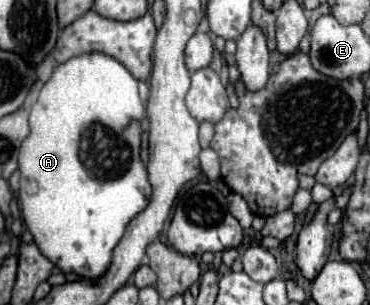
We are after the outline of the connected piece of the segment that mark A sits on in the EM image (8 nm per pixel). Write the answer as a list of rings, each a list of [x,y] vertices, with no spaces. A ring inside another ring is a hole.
[[[86,53],[60,63],[52,77],[42,87],[36,105],[30,111],[30,135],[22,141],[18,155],[20,169],[20,205],[28,231],[34,235],[34,243],[54,265],[64,273],[76,273],[80,277],[96,279],[104,275],[112,259],[112,249],[118,245],[124,229],[144,205],[148,205],[150,185],[148,173],[140,159],[140,129],[126,133],[126,127],[140,127],[146,105],[138,97],[138,79],[114,57],[104,53]],[[102,125],[110,129],[112,145],[108,147],[108,165],[88,167],[80,157],[80,143],[86,129]]]

